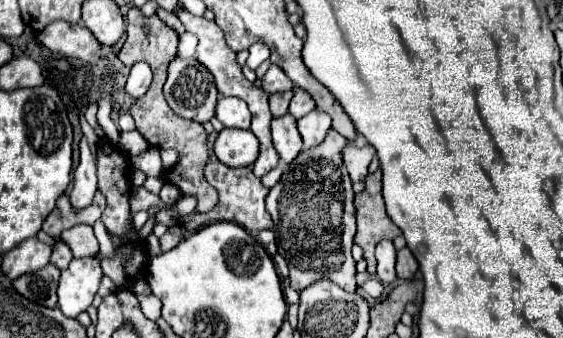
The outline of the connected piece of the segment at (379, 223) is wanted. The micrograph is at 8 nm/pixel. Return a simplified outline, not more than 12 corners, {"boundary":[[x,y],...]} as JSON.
{"boundary":[[381,169],[369,173],[355,195],[355,243],[369,273],[377,267],[375,245],[401,229],[385,213]]}

